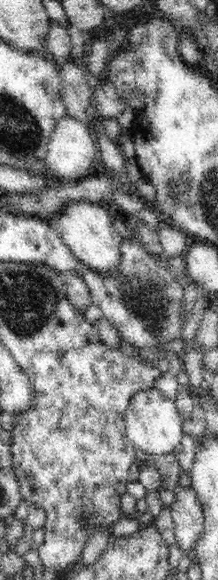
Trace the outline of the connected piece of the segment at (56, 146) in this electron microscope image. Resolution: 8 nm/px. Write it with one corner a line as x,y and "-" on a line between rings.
66,115
58,122
45,156
52,178
60,181
77,181
93,172
92,160
96,156
98,141
84,123

